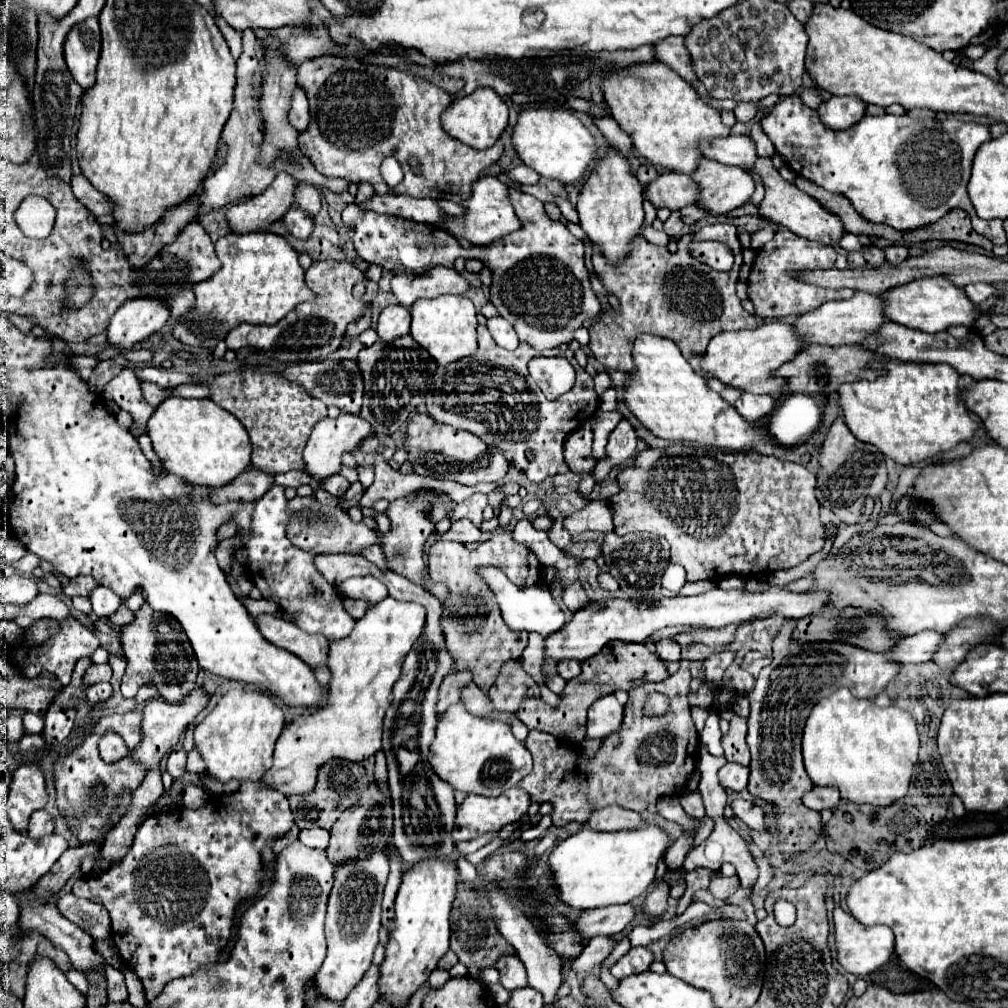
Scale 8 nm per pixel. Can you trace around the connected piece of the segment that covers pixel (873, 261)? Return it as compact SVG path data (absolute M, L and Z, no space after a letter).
M870 245L866 247L863 254L867 263L870 265L879 266L886 262L884 249L880 249L876 246Z

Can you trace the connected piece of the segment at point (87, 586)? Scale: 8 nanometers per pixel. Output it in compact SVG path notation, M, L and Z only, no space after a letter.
M75 577L75 579L71 579L69 581L69 585L67 587L63 587L63 591L65 591L65 595L69 595L69 597L77 597L77 595L83 595L83 597L89 597L91 595L91 591L97 587L99 583L93 579L93 577Z

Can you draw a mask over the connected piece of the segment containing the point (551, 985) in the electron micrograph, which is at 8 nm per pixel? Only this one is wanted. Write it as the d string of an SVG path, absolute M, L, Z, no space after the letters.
M493 893L493 895L491 895L491 903L493 903L495 913L497 913L499 933L507 939L507 943L511 943L511 945L515 947L517 957L523 961L523 965L525 965L525 969L527 969L529 985L543 993L543 1001L545 1001L547 1005L555 1003L555 1001L557 1001L557 997L555 997L555 995L557 995L557 989L559 989L561 983L563 983L563 973L561 973L563 961L539 939L539 935L537 935L537 931L533 929L531 921L529 921L525 915L521 915L521 911L511 909L509 901L507 901L503 895Z

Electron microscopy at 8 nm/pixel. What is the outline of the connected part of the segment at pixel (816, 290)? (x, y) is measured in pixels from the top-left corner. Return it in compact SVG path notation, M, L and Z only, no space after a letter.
M779 225L775 231L775 237L757 251L755 263L751 267L749 283L747 283L749 299L753 301L757 315L763 319L803 315L803 313L809 313L809 311L821 307L827 301L849 299L851 293L855 293L851 289L825 289L825 287L813 285L813 283L797 281L797 277L795 277L795 273L805 273L805 271L813 271L813 269L831 269L833 263L835 263L833 247L797 237L787 227Z

